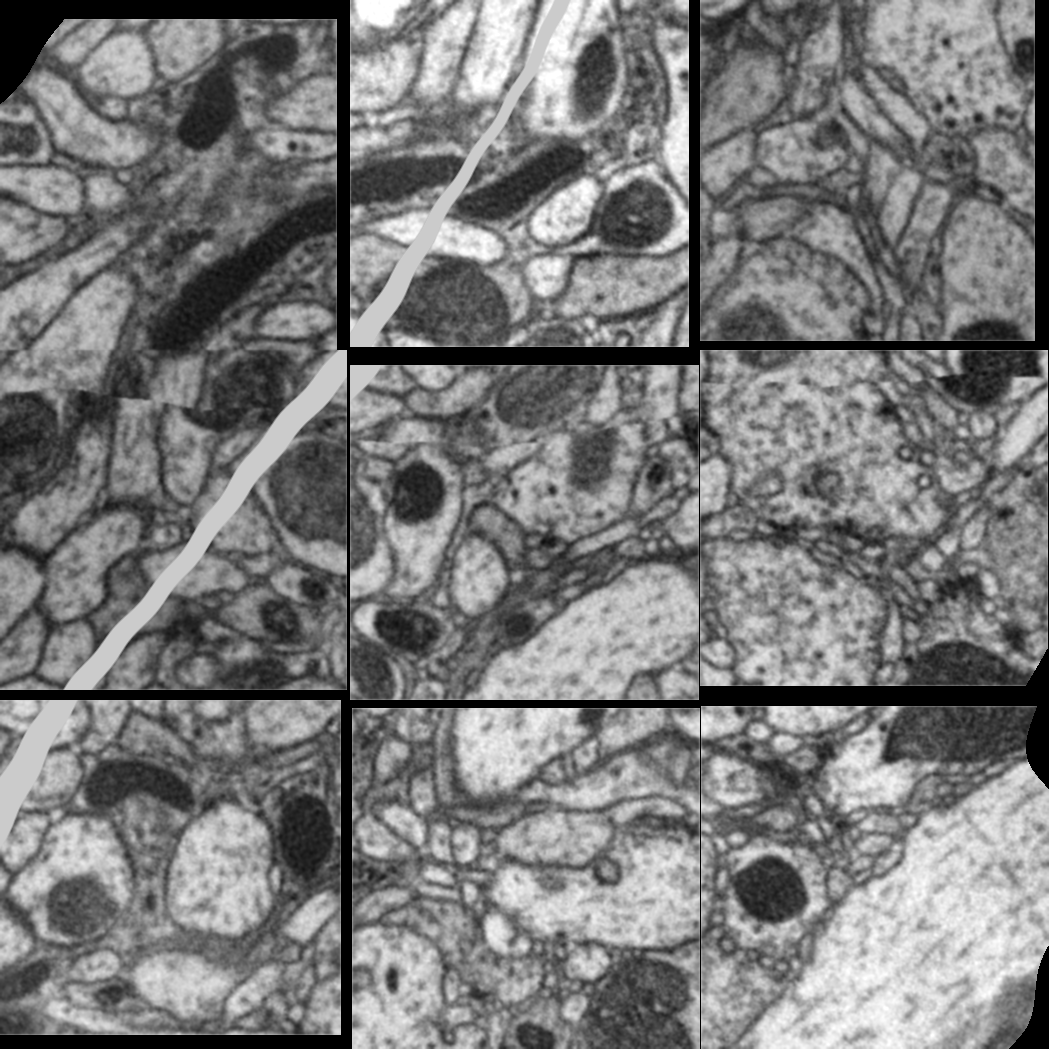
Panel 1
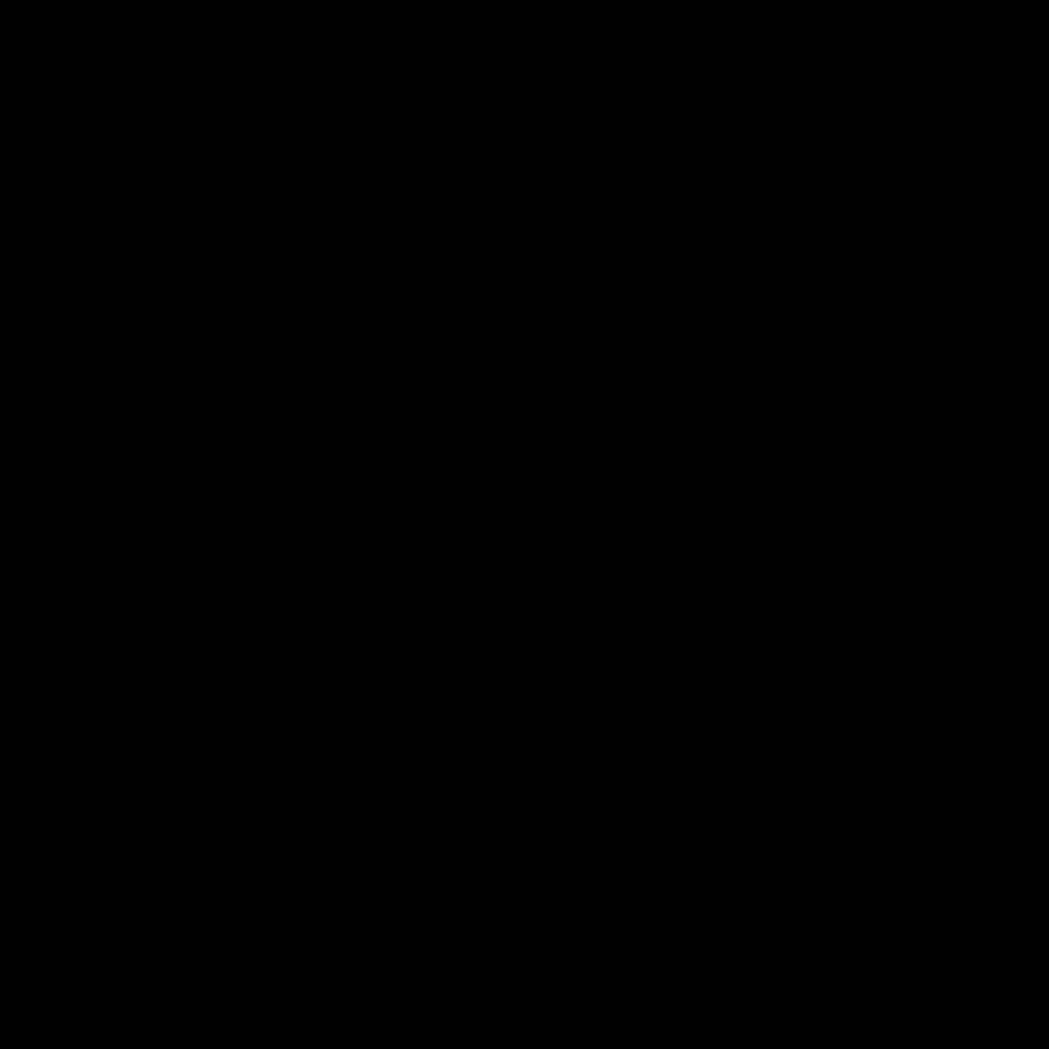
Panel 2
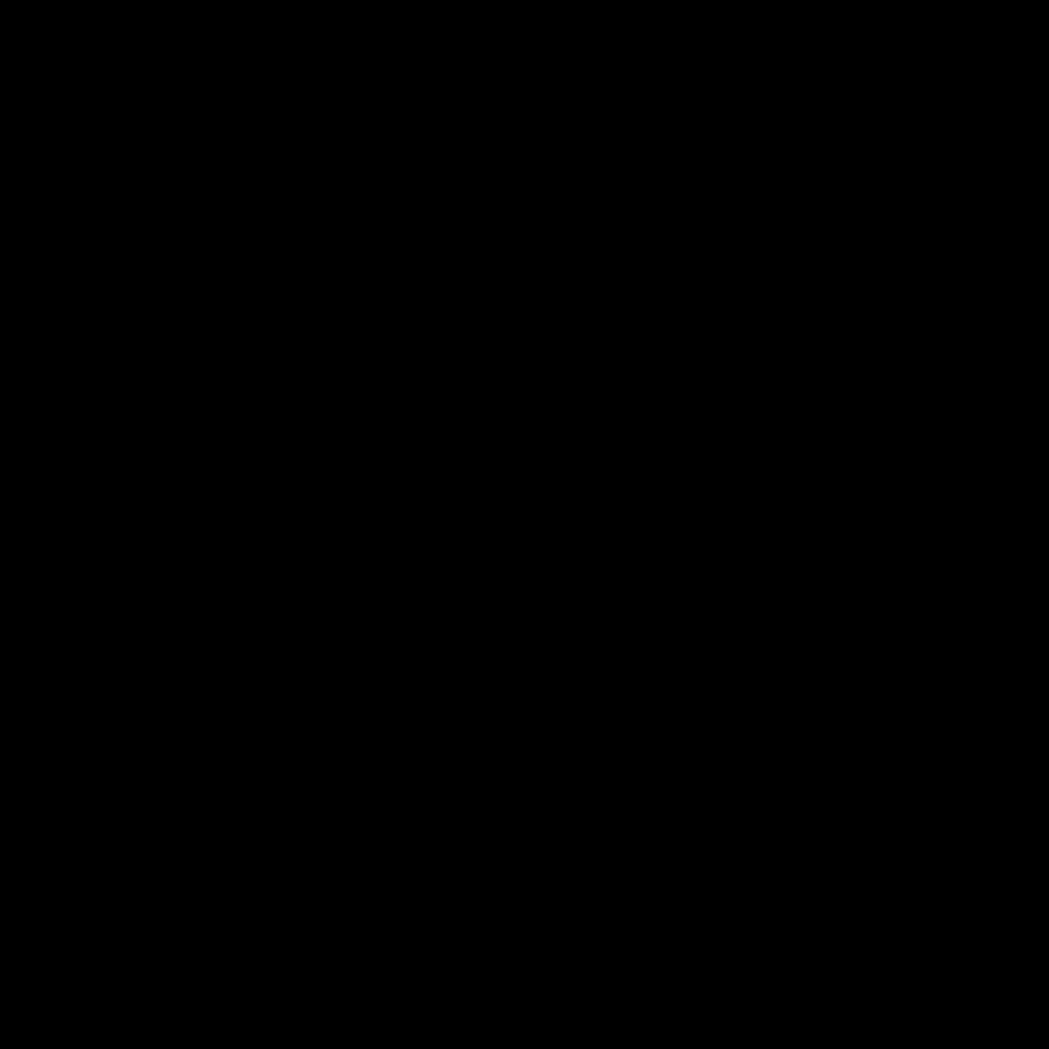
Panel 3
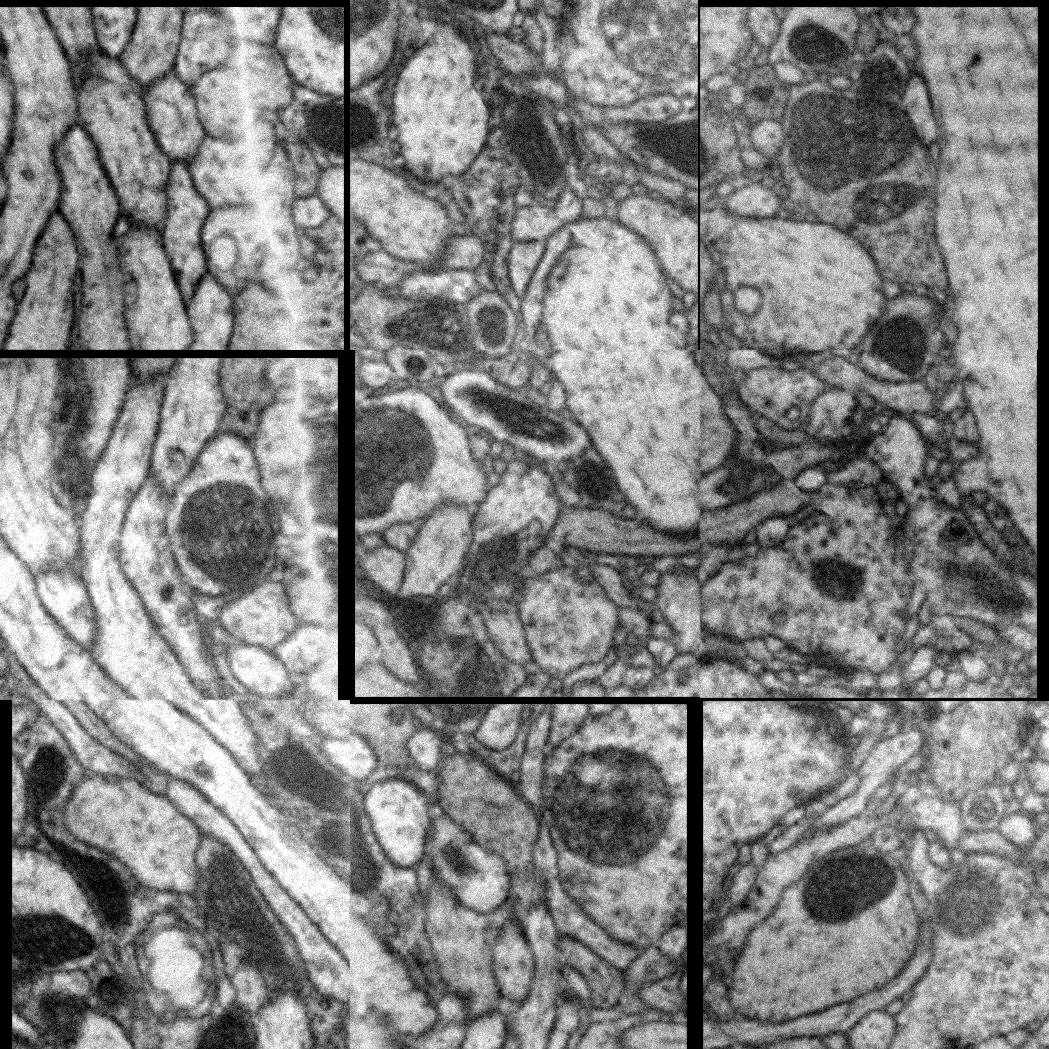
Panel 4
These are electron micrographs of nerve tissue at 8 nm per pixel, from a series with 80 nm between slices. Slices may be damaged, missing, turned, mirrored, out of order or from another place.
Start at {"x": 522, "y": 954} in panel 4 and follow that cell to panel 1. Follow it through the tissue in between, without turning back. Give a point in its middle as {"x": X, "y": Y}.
{"x": 725, "y": 163}

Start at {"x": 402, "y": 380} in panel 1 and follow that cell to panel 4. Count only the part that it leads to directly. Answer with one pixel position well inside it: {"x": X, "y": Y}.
{"x": 308, "y": 646}

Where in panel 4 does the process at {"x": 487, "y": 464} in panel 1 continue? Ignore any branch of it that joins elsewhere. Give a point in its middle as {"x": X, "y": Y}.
{"x": 506, "y": 633}

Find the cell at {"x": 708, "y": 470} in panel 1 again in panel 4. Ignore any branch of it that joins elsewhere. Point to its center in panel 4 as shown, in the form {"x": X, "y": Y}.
{"x": 680, "y": 596}

